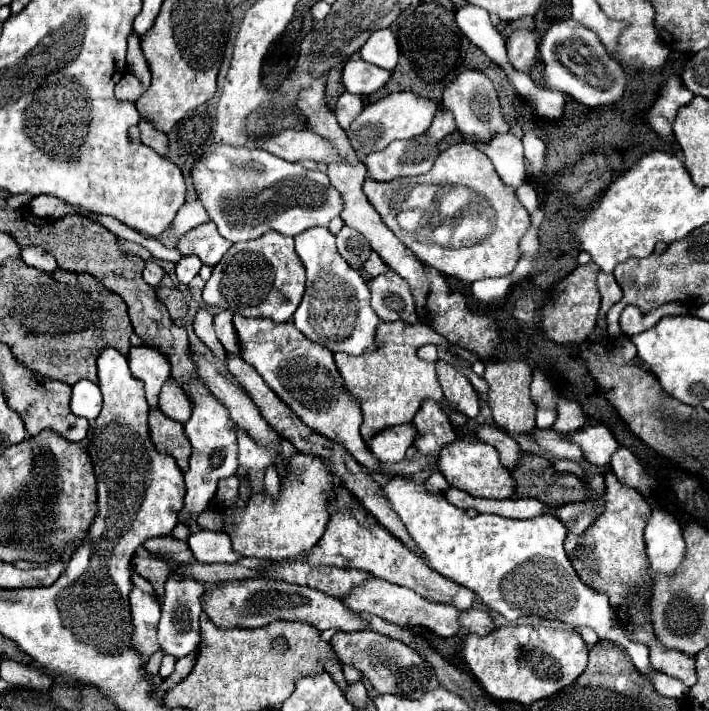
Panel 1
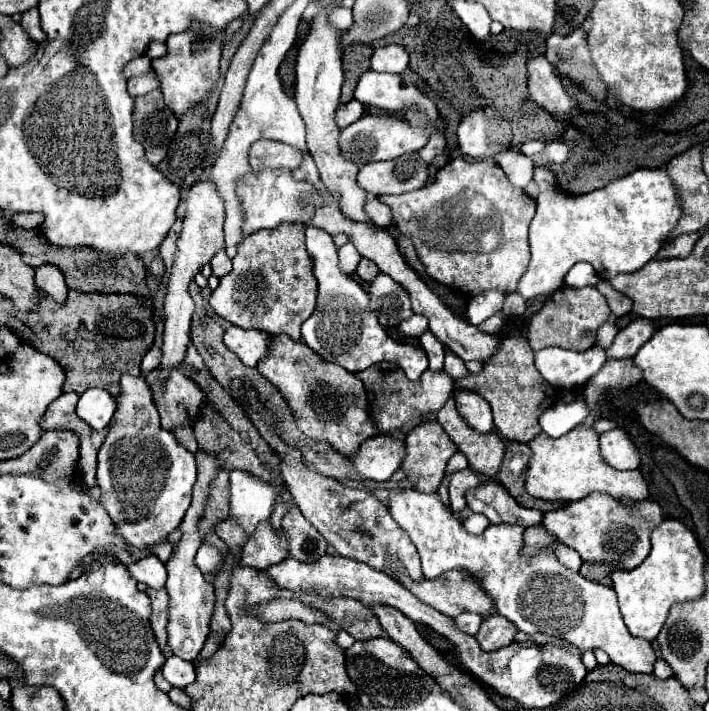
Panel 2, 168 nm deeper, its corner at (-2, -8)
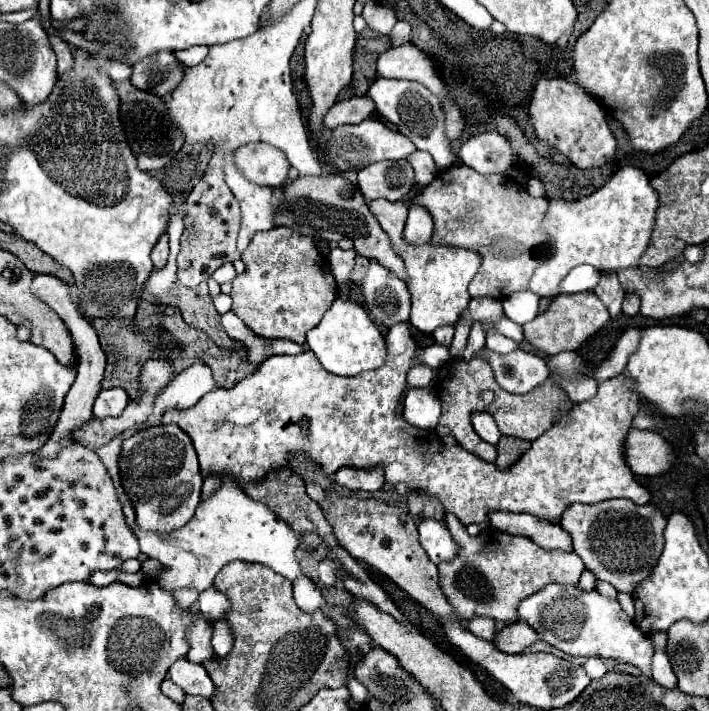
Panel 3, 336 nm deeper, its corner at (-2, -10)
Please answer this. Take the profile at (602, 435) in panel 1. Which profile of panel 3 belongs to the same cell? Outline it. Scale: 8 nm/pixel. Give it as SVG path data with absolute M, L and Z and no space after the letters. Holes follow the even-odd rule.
M633 428L625 440L625 460L639 476L659 476L673 466L675 452L661 434Z

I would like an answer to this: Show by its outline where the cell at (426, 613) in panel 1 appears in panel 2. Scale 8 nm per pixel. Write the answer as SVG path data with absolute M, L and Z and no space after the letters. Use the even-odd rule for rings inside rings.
M463 612L463 614L459 614L459 616L455 618L457 628L459 628L461 632L465 632L465 634L477 634L481 622L483 622L483 618L481 618L479 614L469 614L469 612Z

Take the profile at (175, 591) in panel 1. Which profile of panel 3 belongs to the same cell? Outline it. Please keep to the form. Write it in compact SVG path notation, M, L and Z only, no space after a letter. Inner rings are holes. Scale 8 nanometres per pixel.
M197 620L197 624L193 624L193 628L189 630L189 644L191 644L191 650L187 654L187 660L189 662L207 662L207 660L213 660L215 658L215 652L213 652L213 646L211 646L211 624L207 620Z

